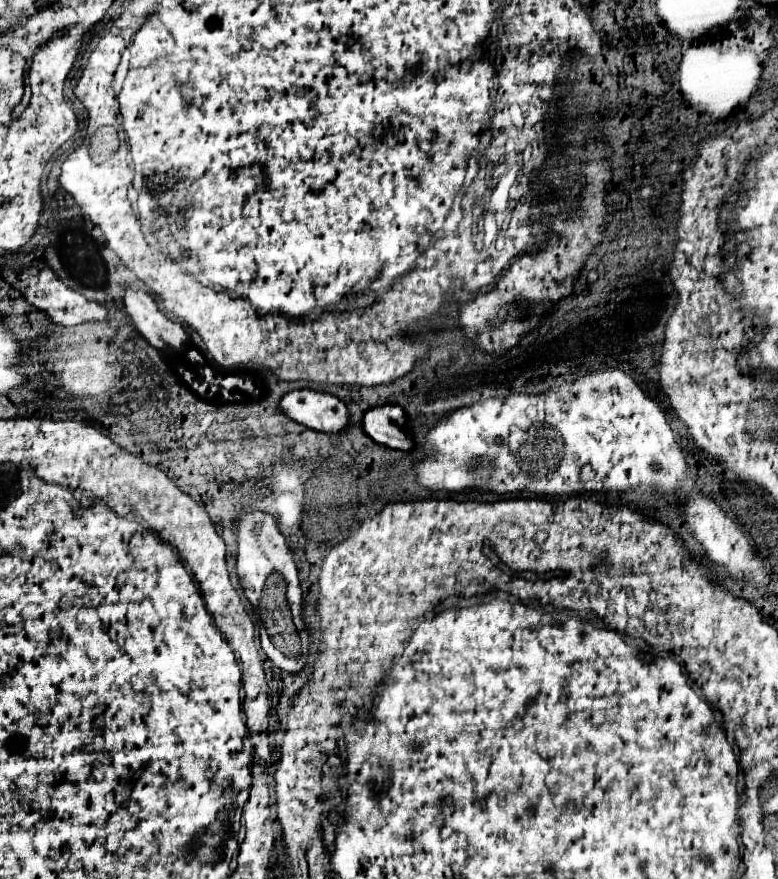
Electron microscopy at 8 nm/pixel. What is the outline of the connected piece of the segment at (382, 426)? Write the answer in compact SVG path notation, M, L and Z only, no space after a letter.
M376 406L362 416L364 432L380 444L398 450L412 450L414 442L406 432L406 416L400 406Z

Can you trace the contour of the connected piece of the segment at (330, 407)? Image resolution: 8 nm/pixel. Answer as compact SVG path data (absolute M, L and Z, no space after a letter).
M312 388L286 392L278 402L280 412L298 424L318 432L340 432L348 424L348 410L342 400Z

